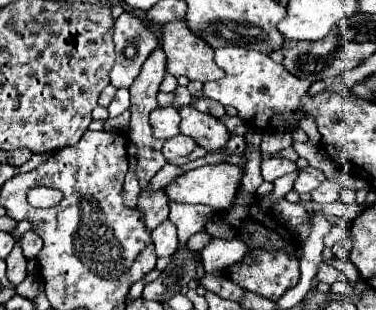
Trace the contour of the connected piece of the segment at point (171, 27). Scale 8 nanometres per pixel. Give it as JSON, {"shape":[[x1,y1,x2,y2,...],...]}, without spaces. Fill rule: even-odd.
{"shape":[[173,20,165,24,161,48,167,54,167,72,171,72,175,78,187,76,189,80,211,82,225,76,213,60,213,48,189,32,185,20]]}

